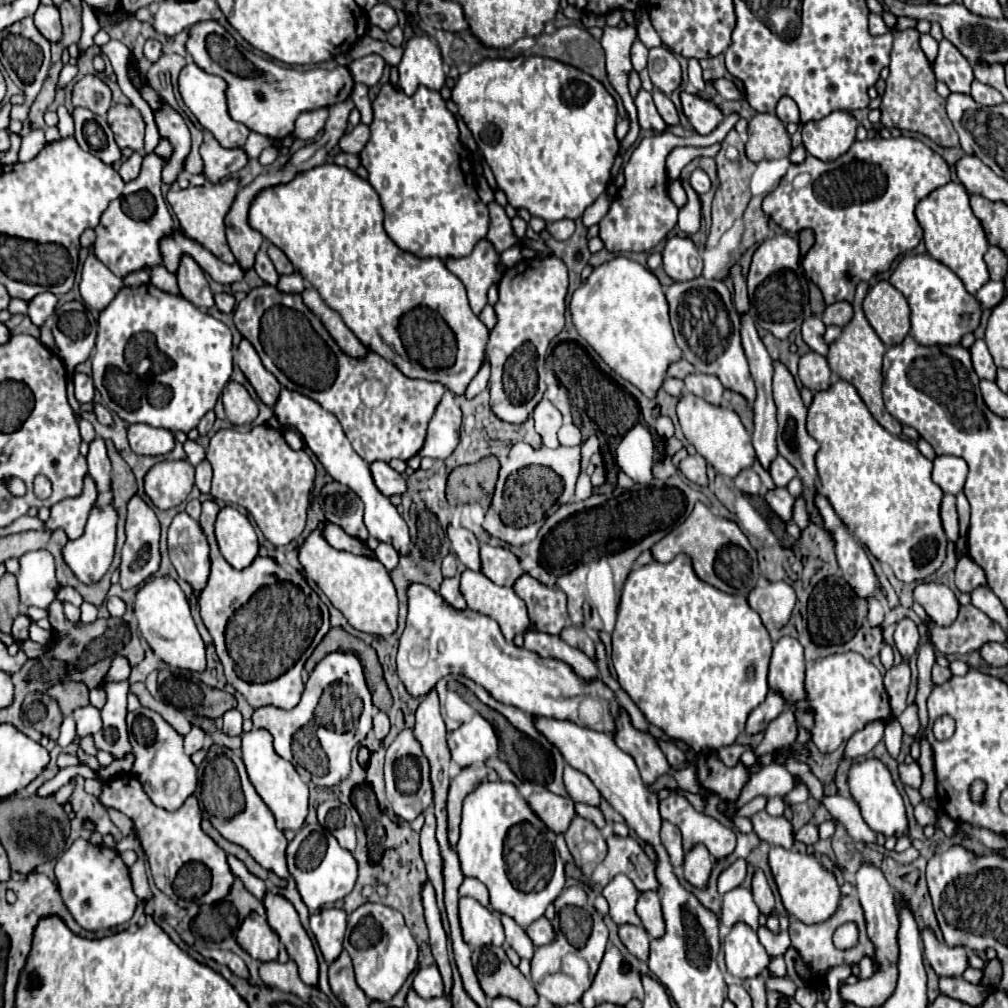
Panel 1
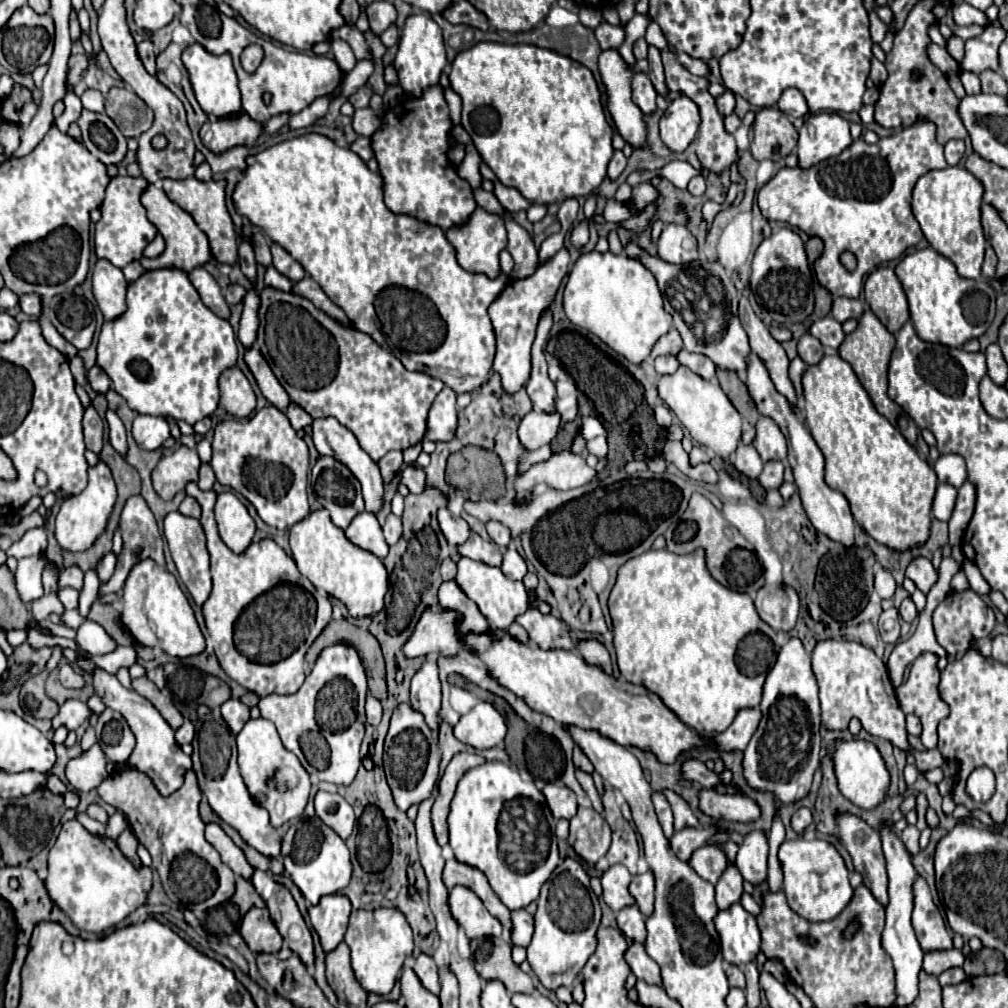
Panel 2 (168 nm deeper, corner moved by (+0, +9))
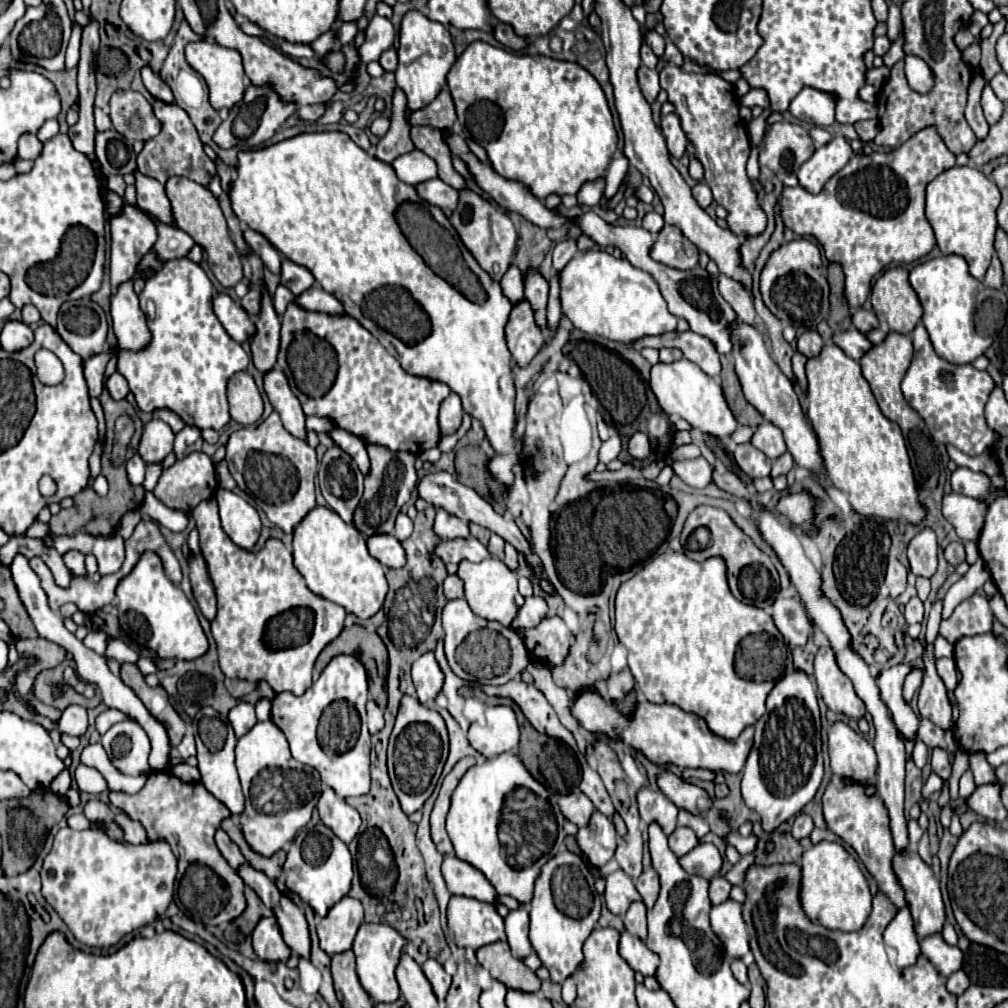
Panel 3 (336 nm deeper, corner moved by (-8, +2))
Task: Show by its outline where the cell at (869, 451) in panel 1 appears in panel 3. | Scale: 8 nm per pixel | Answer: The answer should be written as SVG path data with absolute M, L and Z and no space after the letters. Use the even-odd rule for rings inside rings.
M831 343L831 345L825 345L817 357L807 359L805 369L807 369L807 381L809 381L807 417L819 441L819 453L825 461L827 475L833 481L833 485L845 491L849 495L851 507L857 513L863 513L865 517L875 515L881 519L895 519L895 521L905 517L909 523L919 523L925 517L925 509L919 505L919 489L913 479L903 433L899 425L895 425L881 413L871 393L871 387L861 373L859 361L847 357L839 345Z

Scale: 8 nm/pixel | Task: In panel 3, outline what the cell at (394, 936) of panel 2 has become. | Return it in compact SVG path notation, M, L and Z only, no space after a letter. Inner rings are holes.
M363 923L357 931L357 937L353 941L353 953L357 959L357 977L367 991L367 995L375 1003L393 1003L399 999L399 985L395 981L395 969L401 957L403 947L407 945L407 939L401 937L393 927L389 925L377 925L377 923Z

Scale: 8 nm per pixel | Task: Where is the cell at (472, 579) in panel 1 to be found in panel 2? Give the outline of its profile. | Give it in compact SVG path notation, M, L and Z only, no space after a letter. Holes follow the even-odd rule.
M461 558L457 562L457 576L455 576L455 582L459 584L459 588L479 606L481 614L489 620L489 624L493 628L499 628L499 630L507 630L515 618L519 614L523 614L527 608L529 608L529 600L527 600L527 588L523 586L523 582L515 582L515 580L509 580L499 568L495 566L487 566L483 562L475 562L471 558Z

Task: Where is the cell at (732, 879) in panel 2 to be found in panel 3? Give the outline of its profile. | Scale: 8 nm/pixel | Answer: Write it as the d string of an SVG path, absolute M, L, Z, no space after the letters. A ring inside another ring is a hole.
M713 877L709 881L709 899L713 905L723 903L729 897L729 891L731 891L731 885L723 877Z

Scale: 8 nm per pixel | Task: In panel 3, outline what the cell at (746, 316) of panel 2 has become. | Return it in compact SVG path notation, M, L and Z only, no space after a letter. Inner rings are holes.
M719 275L717 281L719 281L719 293L733 307L733 311L737 313L737 317L753 325L755 307L753 307L753 301L751 301L749 293L737 281L733 281L727 275Z

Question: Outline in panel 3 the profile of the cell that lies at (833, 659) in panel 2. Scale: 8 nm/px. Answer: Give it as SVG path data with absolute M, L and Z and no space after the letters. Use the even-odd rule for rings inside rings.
M829 645L817 651L813 665L815 665L813 675L817 681L817 689L825 705L835 713L843 713L851 719L861 719L865 715L863 701L855 697L855 689L851 689L851 681L847 681L847 677L839 673L839 667L835 665L835 657L831 657Z

